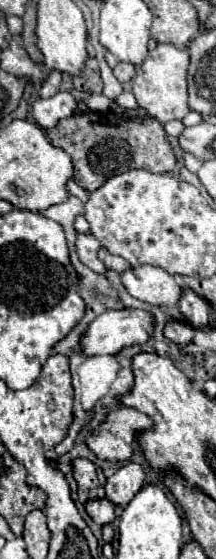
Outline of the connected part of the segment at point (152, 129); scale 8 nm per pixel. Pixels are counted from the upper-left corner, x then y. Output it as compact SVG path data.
M82 111L48 129L48 139L52 141L52 145L62 147L72 155L76 167L74 181L90 193L104 185L104 181L108 181L116 173L124 173L128 169L168 173L176 167L176 157L170 143L166 141L164 125L148 115L142 121L136 121L112 111L106 115L96 111Z

